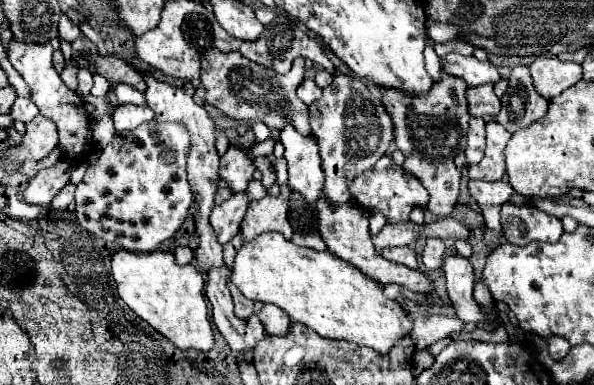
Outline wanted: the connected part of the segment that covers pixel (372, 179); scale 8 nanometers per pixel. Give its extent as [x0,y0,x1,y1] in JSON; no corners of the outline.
[350,155,428,225]

